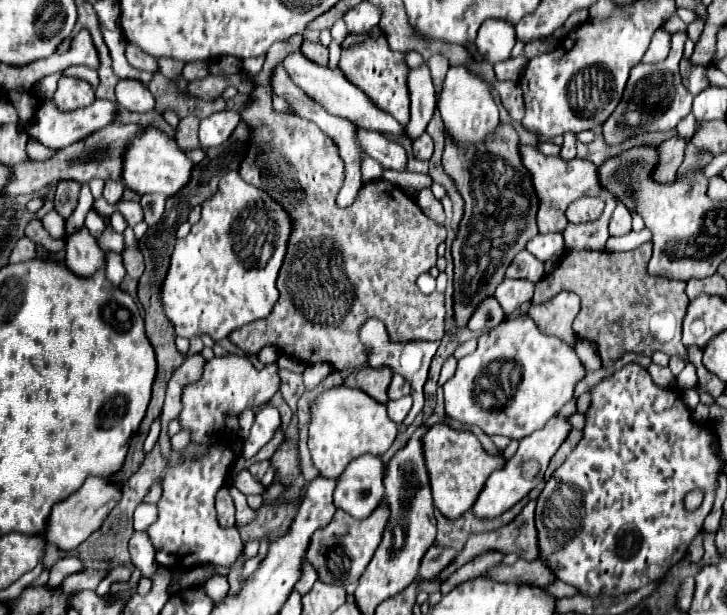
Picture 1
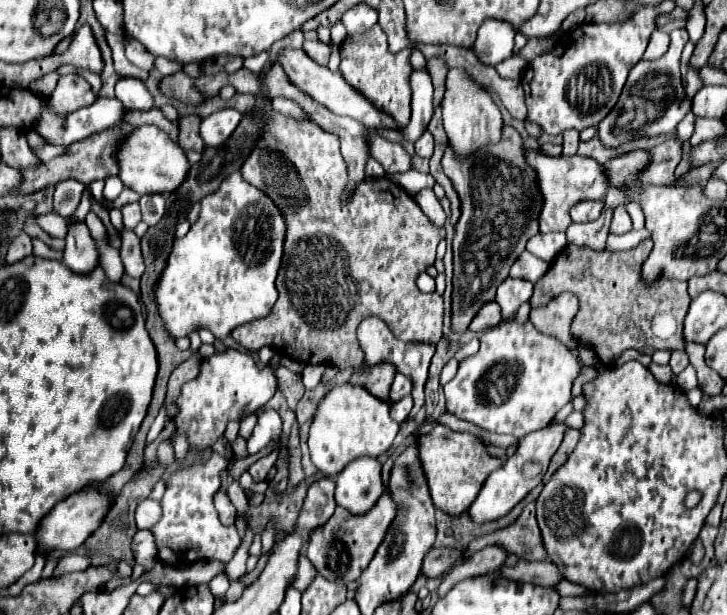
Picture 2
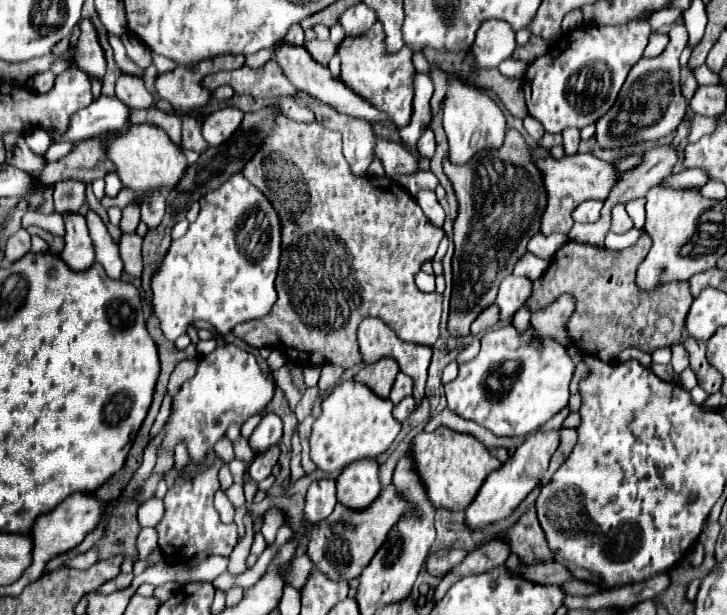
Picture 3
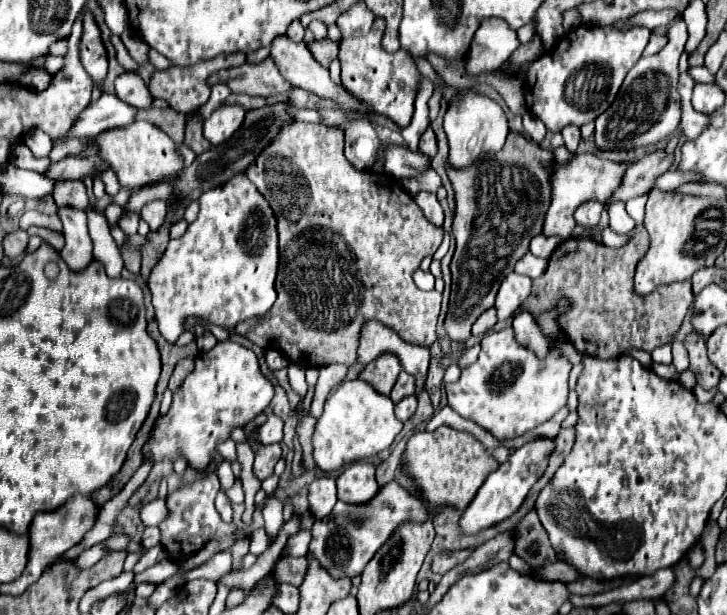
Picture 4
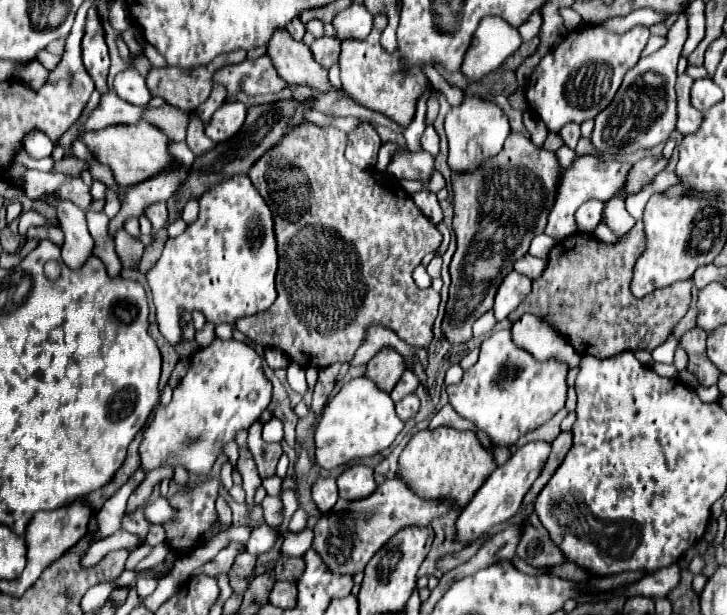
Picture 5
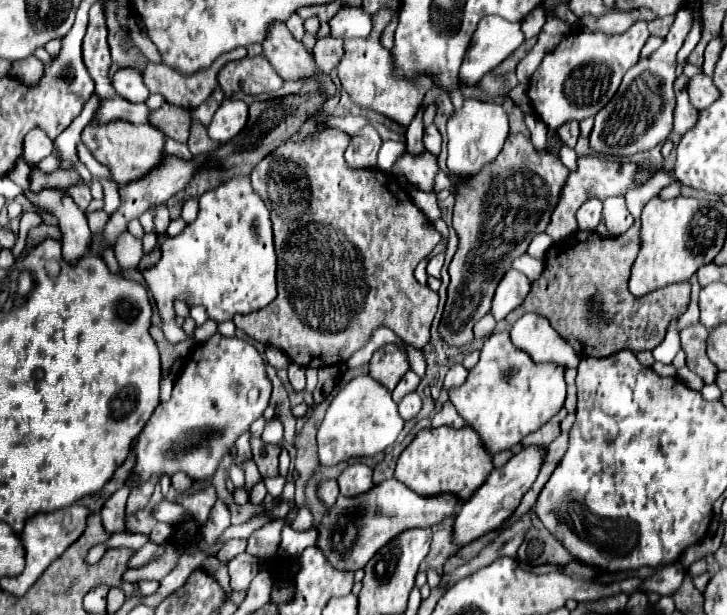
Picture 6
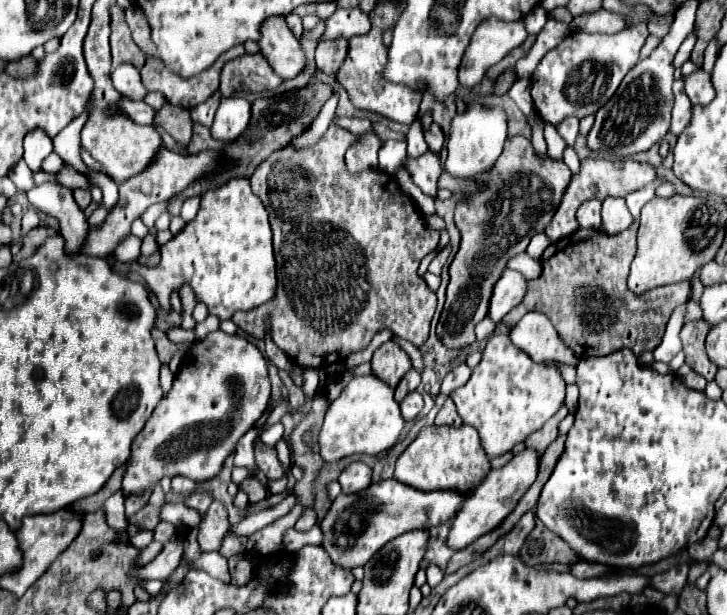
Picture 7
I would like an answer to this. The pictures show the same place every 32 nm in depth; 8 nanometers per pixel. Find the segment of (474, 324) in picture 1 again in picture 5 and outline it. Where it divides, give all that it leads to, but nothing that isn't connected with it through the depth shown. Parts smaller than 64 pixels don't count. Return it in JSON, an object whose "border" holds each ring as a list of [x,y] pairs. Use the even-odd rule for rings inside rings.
{"border":[[[486,312],[486,314],[484,314],[480,320],[476,320],[476,324],[474,324],[474,338],[486,336],[486,334],[494,328],[494,324],[496,324],[496,320],[494,320],[492,312]]]}

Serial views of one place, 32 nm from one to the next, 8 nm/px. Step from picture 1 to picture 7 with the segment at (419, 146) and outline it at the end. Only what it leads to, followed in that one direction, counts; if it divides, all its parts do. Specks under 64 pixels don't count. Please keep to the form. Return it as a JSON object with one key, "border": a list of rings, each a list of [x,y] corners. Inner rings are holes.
{"border":[[[432,122],[432,126],[424,132],[424,136],[426,136],[426,144],[428,144],[430,150],[434,150],[434,152],[442,150],[446,134],[444,134],[444,130],[442,130],[442,126],[438,122]]]}

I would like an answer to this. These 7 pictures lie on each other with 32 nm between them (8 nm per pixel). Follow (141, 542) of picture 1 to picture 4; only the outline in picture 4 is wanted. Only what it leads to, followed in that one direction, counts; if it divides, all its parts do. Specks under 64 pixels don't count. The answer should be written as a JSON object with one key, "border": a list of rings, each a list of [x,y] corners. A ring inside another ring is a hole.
{"border":[[[150,526],[146,532],[144,532],[144,538],[142,538],[142,546],[146,548],[152,548],[160,544],[160,528],[158,526]]]}

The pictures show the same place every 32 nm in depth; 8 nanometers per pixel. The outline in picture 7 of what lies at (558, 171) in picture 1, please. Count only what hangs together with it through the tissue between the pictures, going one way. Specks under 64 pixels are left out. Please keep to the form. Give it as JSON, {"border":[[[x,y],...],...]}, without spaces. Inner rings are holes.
{"border":[[[586,158],[582,160],[582,168],[580,174],[572,176],[572,184],[568,186],[568,192],[564,194],[564,200],[560,202],[560,208],[556,210],[552,222],[548,224],[548,228],[544,230],[544,234],[556,242],[562,240],[564,236],[570,236],[572,232],[576,232],[578,222],[576,222],[576,210],[580,208],[582,202],[590,200],[590,198],[608,198],[608,196],[626,196],[634,190],[640,190],[644,186],[648,186],[650,182],[656,180],[656,166],[648,164],[648,162],[638,162],[638,160],[596,160],[596,158]]]}

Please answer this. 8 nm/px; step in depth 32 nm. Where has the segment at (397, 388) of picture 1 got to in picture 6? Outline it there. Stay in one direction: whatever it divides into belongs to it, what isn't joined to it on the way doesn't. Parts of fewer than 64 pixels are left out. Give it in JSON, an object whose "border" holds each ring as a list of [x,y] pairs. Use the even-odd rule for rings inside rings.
{"border":[[[408,370],[408,372],[402,376],[402,380],[398,382],[398,386],[392,390],[392,398],[394,398],[396,402],[400,402],[406,394],[410,394],[412,390],[416,390],[418,384],[420,384],[420,376],[418,376],[414,370]]]}

